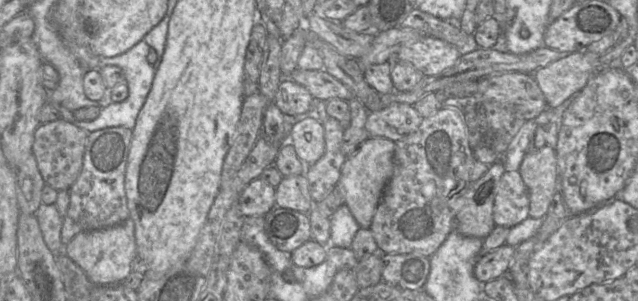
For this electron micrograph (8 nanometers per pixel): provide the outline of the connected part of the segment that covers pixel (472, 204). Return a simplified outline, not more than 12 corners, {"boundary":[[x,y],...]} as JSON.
{"boundary":[[502,160],[471,182],[455,230],[485,239],[493,218]]}

